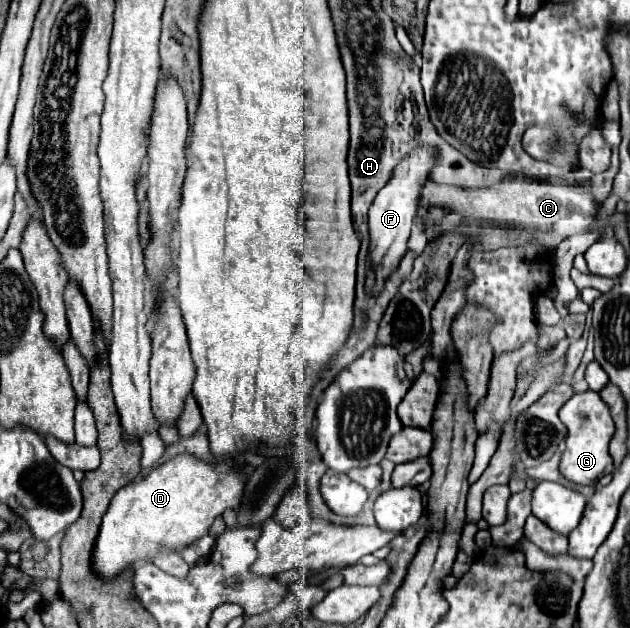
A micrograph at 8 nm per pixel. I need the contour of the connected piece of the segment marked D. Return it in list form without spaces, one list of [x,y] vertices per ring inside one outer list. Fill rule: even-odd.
[[[177,456],[157,466],[141,482],[127,484],[113,496],[93,546],[91,570],[111,580],[135,564],[153,562],[163,550],[181,552],[203,538],[227,508],[239,510],[241,494],[243,470],[239,468],[217,470],[193,456]]]

